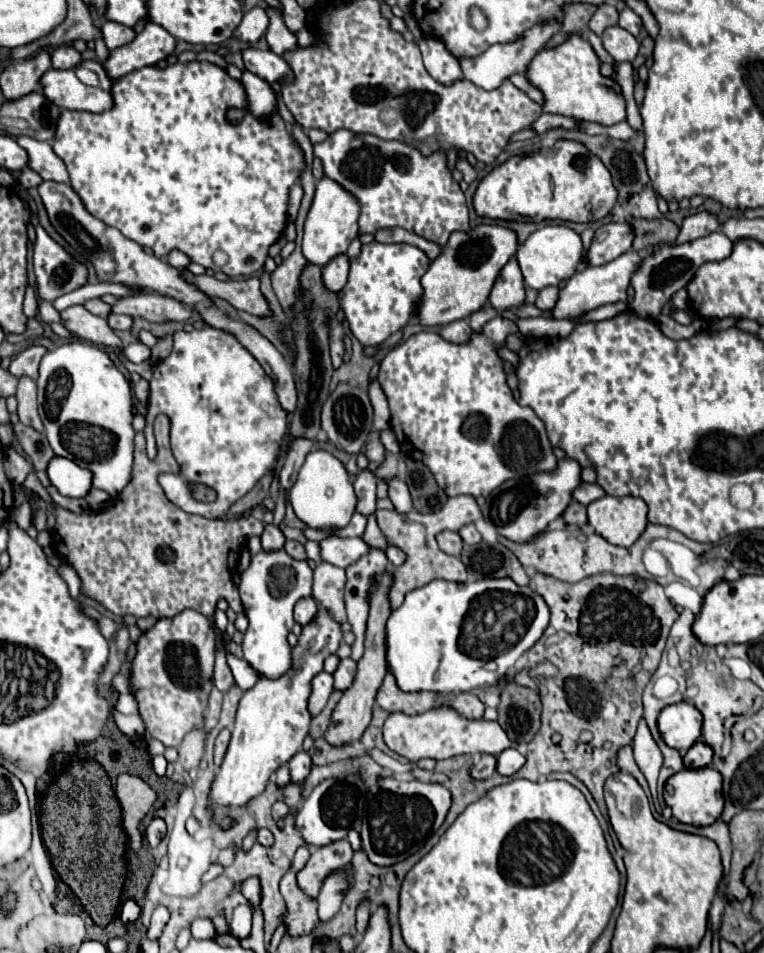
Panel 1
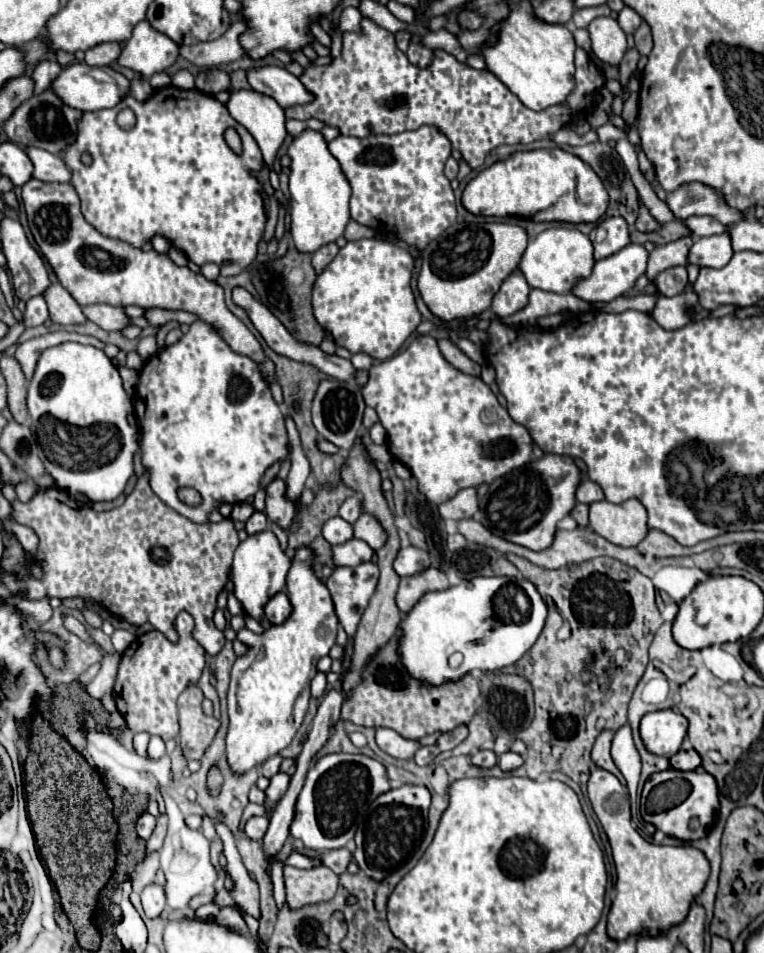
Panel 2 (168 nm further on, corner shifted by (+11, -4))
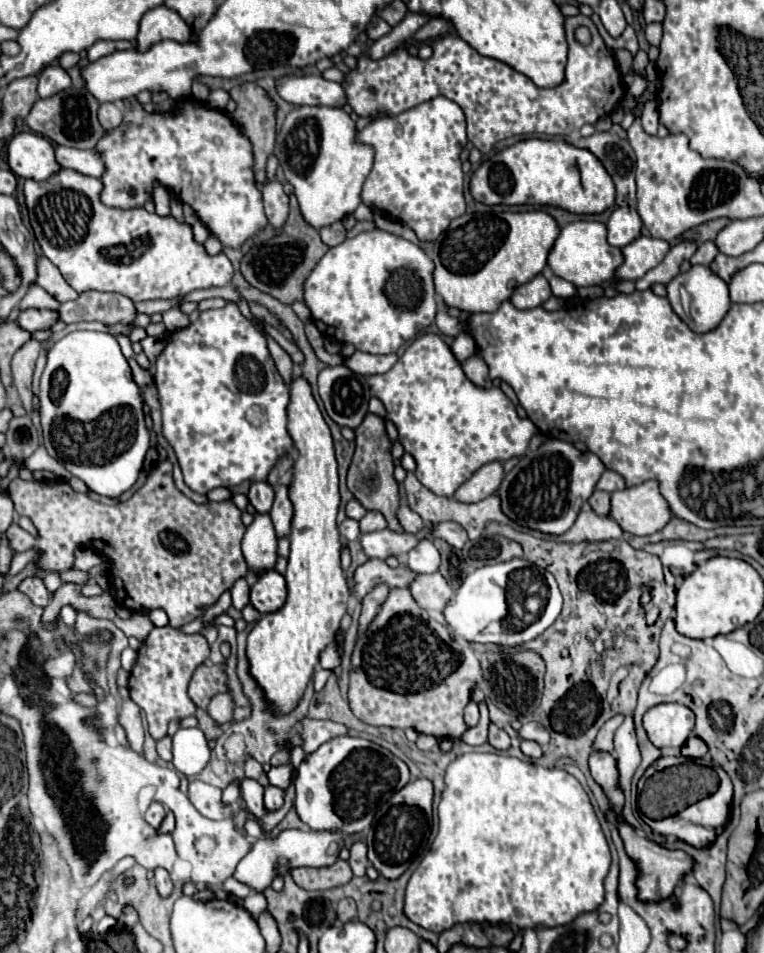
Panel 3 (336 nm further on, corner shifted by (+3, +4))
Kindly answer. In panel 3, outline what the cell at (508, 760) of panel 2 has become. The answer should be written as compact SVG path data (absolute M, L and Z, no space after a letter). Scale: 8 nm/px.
M522 741L520 747L522 747L524 755L528 755L528 757L532 757L532 759L540 759L540 757L544 755L542 747L540 747L538 743L534 743L534 741Z

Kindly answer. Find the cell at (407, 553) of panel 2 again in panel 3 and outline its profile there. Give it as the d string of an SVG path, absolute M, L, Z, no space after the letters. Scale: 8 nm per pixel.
M424 539L420 541L410 553L408 553L408 567L416 573L434 573L440 567L440 553L434 547L432 541Z

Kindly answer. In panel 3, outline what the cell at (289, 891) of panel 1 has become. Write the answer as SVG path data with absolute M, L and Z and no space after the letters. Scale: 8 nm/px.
M342 859L324 869L292 869L290 875L302 889L332 889L346 885L354 877L350 865Z

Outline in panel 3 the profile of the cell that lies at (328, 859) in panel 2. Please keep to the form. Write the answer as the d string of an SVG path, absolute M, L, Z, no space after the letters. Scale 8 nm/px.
M354 843L352 849L350 849L350 859L348 859L352 871L356 877L364 877L366 875L366 869L370 865L368 857L366 857L366 845L364 843Z

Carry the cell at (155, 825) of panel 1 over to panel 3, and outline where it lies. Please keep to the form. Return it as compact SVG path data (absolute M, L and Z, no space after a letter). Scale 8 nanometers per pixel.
M152 803L150 807L148 807L148 811L144 813L144 819L154 827L154 829L158 829L160 827L160 823L162 823L162 819L164 819L164 807L160 805L160 803Z

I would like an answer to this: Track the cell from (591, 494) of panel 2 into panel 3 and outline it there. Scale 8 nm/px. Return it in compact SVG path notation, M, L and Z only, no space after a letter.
M606 469L606 471L602 473L602 477L600 477L600 481L598 481L598 485L596 485L596 487L598 487L598 489L602 489L602 491L608 491L608 493L612 493L612 491L624 489L624 487L626 487L626 483L624 483L622 475L618 475L616 471L610 471L610 469Z

